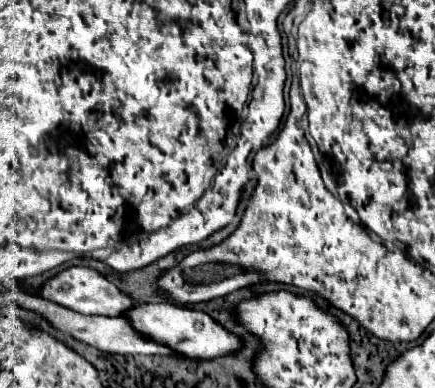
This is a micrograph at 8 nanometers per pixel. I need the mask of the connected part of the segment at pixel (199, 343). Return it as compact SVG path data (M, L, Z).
M163 302L163 304L133 306L125 310L123 316L133 324L133 328L137 328L137 332L141 332L143 336L149 336L149 340L157 340L159 344L165 344L167 348L171 348L173 352L185 358L213 360L217 356L231 354L233 350L239 348L237 336L223 330L215 320L211 320L205 312L199 312L199 310L189 310L189 308Z

